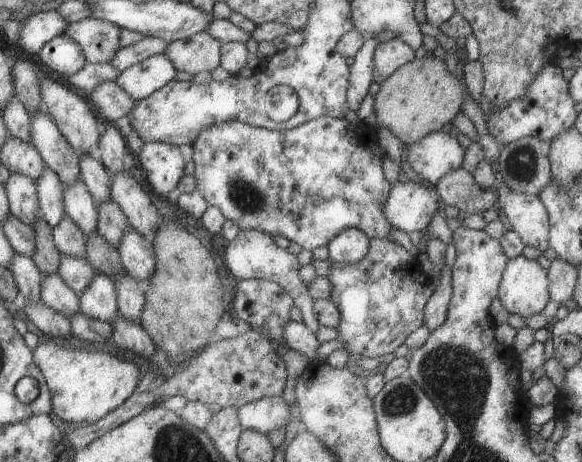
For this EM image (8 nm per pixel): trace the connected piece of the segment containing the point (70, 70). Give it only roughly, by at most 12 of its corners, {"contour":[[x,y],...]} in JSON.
{"contour":[[65,34],[48,40],[37,55],[61,76],[86,63],[80,46]]}

